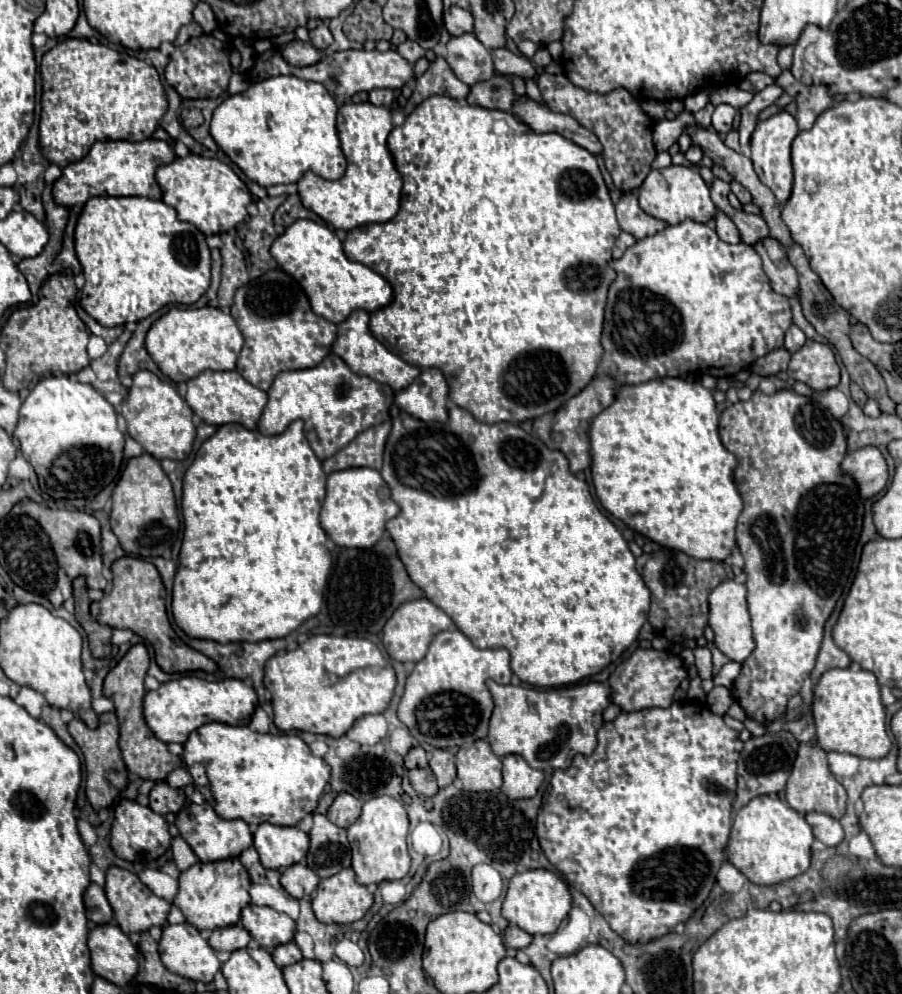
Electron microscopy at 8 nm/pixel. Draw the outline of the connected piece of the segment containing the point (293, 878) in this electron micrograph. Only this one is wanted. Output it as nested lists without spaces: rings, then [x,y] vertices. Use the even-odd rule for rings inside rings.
[[[292,864],[282,872],[280,884],[292,898],[300,900],[312,894],[312,890],[318,886],[318,876],[304,864]]]

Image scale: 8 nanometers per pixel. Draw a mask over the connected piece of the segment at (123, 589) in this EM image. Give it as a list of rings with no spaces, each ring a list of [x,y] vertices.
[[[124,556],[112,564],[112,574],[114,574],[112,590],[100,602],[92,602],[90,606],[92,616],[100,624],[108,624],[112,628],[128,628],[134,634],[148,640],[156,650],[156,662],[164,672],[190,672],[190,670],[214,672],[216,670],[214,660],[182,644],[176,632],[172,630],[170,620],[166,616],[166,604],[164,604],[166,590],[154,564],[140,558]]]

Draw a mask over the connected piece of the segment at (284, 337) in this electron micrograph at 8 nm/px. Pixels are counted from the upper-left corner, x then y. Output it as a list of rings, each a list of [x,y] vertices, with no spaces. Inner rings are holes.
[[[270,270],[238,288],[234,294],[232,318],[236,322],[240,318],[240,332],[244,336],[244,348],[236,362],[236,370],[260,390],[268,390],[276,374],[284,370],[318,366],[330,354],[330,346],[336,338],[336,326],[312,314],[300,284],[282,270]]]

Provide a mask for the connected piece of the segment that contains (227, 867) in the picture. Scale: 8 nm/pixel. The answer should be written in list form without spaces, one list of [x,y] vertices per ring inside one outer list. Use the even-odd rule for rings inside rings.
[[[220,860],[220,862],[208,862],[208,864],[194,864],[192,868],[184,870],[178,878],[180,888],[174,898],[174,904],[182,910],[186,916],[186,922],[194,928],[222,928],[222,926],[234,926],[240,920],[240,910],[250,904],[248,888],[250,888],[250,876],[246,868],[236,860]]]

